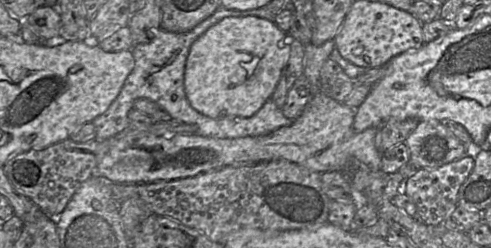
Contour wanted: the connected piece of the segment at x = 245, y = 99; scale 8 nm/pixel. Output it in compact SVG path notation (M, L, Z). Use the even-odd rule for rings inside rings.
M253 16L225 17L208 28L205 33L198 37L196 41L194 41L194 43L191 45L185 63L184 93L191 108L193 108L201 115L214 120L240 120L246 119L255 114L262 107L262 105L270 99L280 78L281 71L289 58L289 46L287 44L286 34L287 33L281 31L274 24L274 22L272 22L272 20Z

